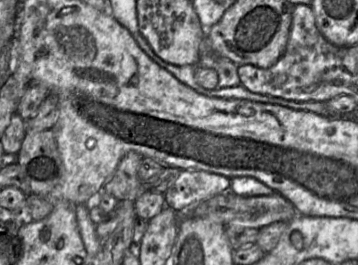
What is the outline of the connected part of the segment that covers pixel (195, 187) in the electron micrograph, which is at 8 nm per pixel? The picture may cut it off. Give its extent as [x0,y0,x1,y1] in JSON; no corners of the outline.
[164,170,230,213]

